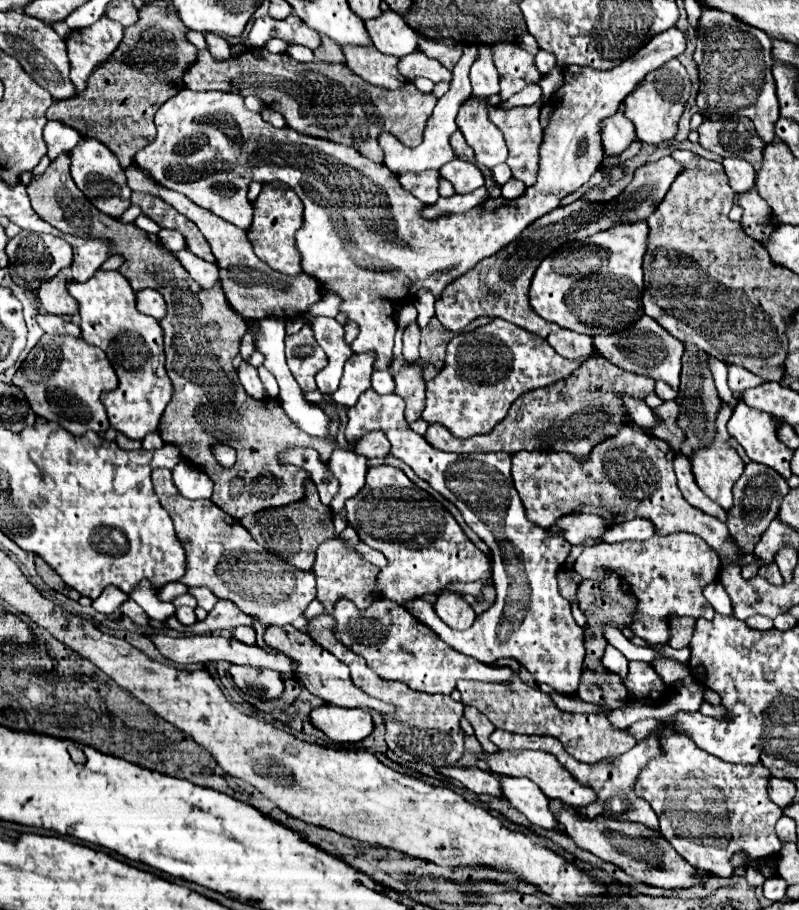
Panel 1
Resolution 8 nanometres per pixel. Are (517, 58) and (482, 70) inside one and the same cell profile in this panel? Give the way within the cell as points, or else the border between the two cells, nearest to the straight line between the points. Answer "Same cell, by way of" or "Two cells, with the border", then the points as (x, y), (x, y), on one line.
Two cells, with the border (489, 46), (492, 51), (492, 60), (494, 66), (498, 71), (500, 87), (499, 94)

